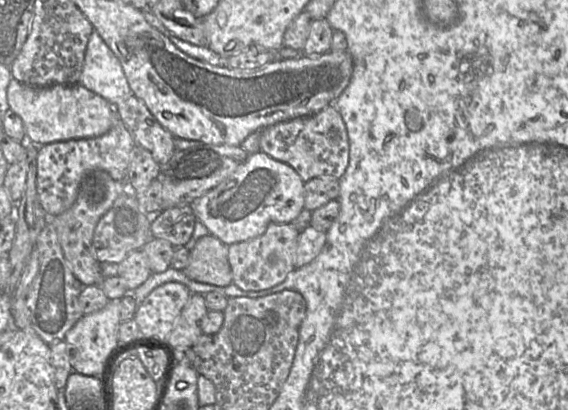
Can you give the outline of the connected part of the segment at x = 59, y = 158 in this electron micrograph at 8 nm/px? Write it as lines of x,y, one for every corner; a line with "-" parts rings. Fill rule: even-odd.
116,115
115,124
105,134
84,139
70,139
39,146
37,156
37,191
42,207
49,216
68,210
76,201
82,180
95,170
106,171
114,180
127,181
131,153
136,143

